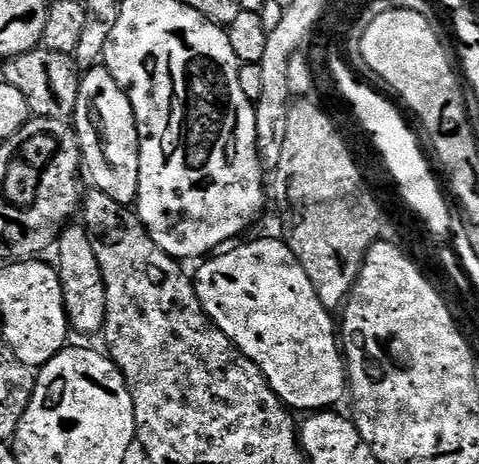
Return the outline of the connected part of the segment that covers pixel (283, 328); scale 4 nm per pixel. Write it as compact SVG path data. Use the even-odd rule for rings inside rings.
M259 238L256 242L231 248L236 250L228 249L208 257L200 265L204 266L193 274L195 291L204 312L215 321L217 328L221 328L221 332L225 332L225 336L229 336L229 340L246 358L257 364L284 406L295 412L327 412L338 407L335 405L342 398L344 401L349 390L337 322L331 319L334 318L332 311L321 304L313 280L305 276L305 268L301 268L301 264L291 254L286 241L276 238Z

